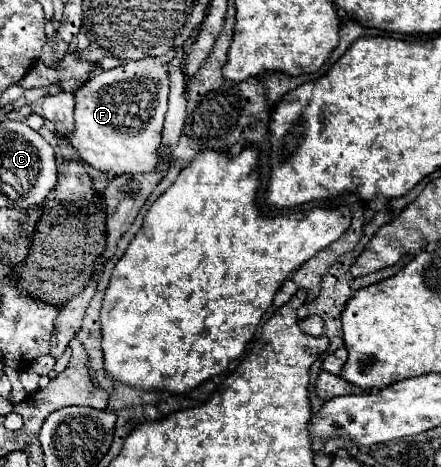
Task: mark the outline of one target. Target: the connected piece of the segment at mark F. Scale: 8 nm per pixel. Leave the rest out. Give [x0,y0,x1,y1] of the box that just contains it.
[71,57,169,175]

